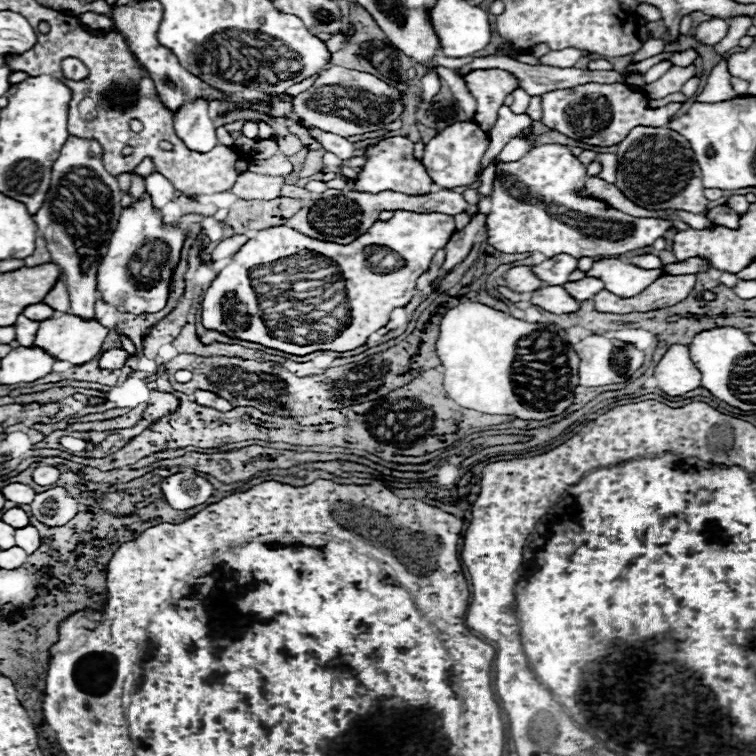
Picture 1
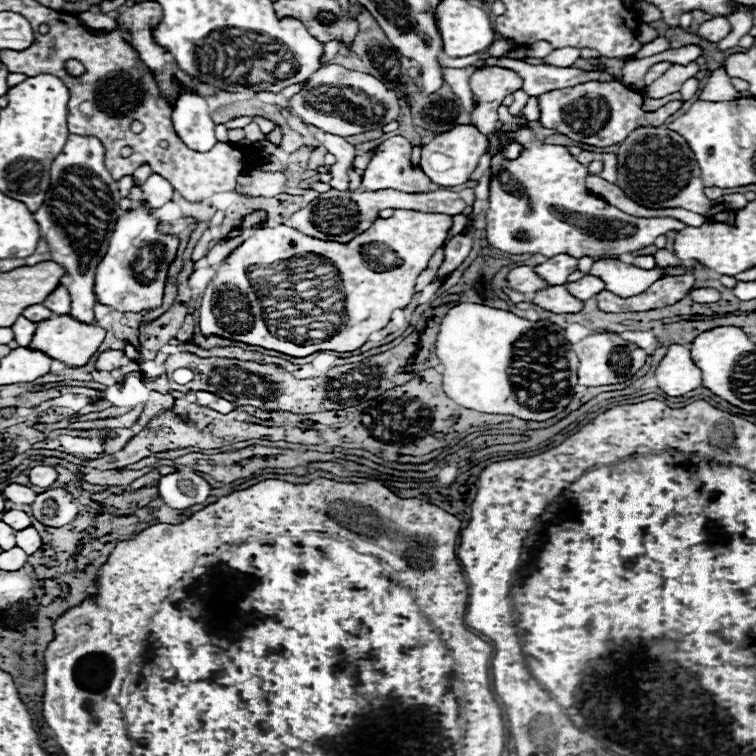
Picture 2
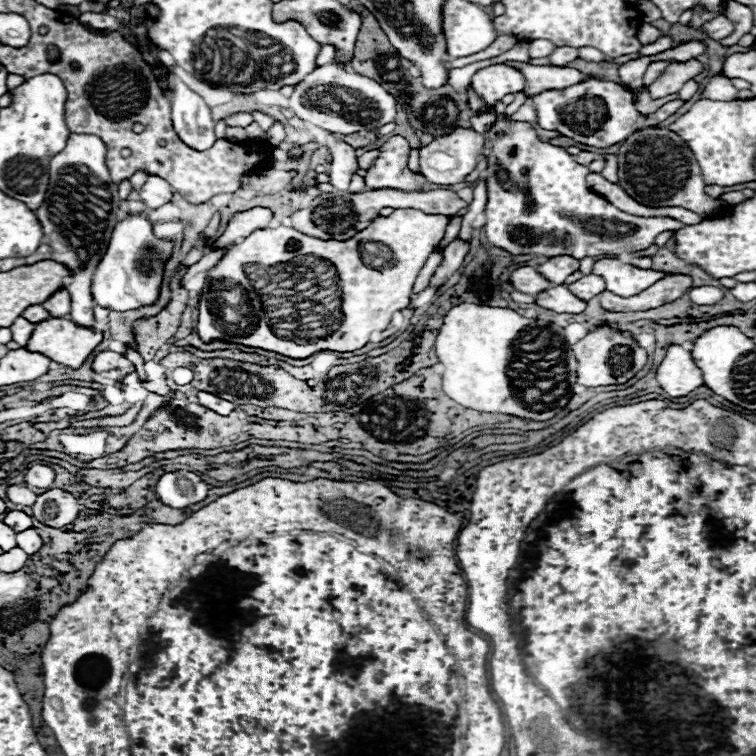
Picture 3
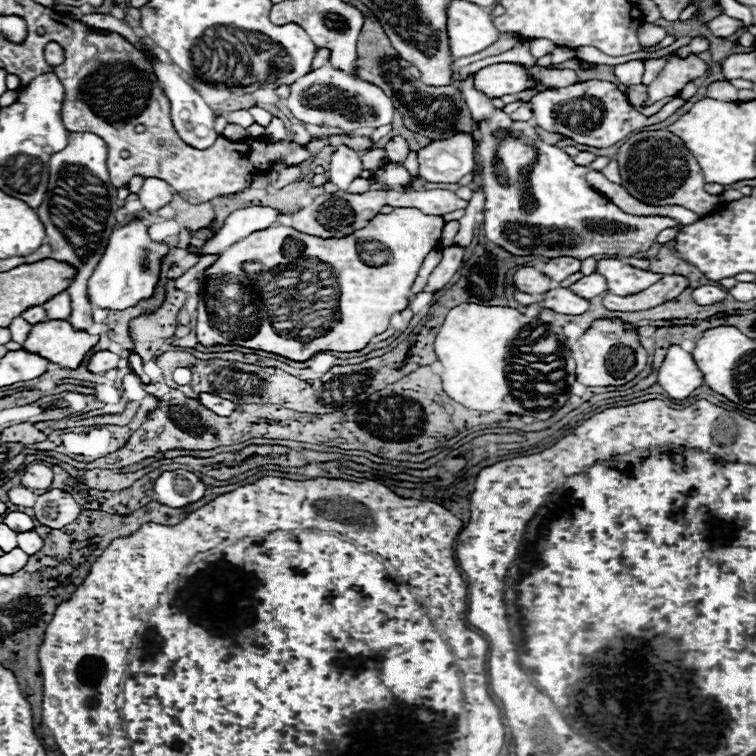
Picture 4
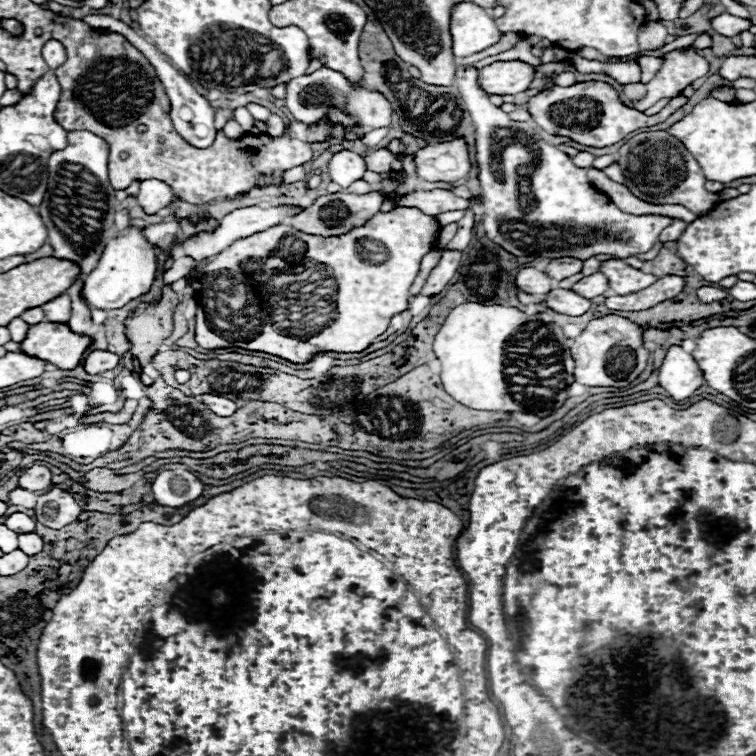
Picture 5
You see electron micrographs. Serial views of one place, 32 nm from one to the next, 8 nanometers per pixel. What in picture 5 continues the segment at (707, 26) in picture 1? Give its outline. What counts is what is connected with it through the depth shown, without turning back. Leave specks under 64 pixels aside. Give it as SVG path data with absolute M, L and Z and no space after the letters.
M724 12L724 14L720 14L720 16L716 16L716 18L712 20L712 28L714 28L718 34L728 36L728 38L732 38L732 36L744 32L744 30L750 30L752 26L754 26L752 20L738 18L738 16L732 16L732 14L728 14L728 12Z

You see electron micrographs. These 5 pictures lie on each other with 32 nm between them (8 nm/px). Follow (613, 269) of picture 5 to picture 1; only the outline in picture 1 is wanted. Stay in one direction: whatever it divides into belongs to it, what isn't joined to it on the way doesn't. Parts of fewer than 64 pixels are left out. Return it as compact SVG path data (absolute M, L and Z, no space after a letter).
M618 258L616 260L598 260L586 272L586 276L600 278L608 292L622 296L622 298L640 294L644 288L648 288L662 274L664 274L662 270L644 270L634 264L626 264Z

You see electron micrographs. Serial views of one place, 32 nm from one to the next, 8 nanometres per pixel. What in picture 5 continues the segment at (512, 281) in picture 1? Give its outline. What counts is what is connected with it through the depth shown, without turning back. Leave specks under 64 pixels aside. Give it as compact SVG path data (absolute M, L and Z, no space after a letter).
M522 268L516 274L516 288L526 292L526 294L546 296L550 290L556 288L556 280L552 280L544 272L538 272L536 268Z

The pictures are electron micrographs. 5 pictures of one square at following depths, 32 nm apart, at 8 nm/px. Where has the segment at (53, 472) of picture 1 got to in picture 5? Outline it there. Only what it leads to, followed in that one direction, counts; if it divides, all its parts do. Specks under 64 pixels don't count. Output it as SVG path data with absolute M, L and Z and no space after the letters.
M32 466L22 472L22 476L18 478L18 486L30 492L36 492L36 490L48 488L50 478L52 478L52 472L46 466Z

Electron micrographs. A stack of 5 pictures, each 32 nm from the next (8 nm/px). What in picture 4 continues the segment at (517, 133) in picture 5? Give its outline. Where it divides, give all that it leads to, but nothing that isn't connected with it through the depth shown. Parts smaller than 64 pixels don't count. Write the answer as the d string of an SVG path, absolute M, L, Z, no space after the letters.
M474 74L458 82L458 90L464 96L464 102L478 122L478 156L482 172L482 190L486 196L484 202L484 232L486 238L500 248L508 250L514 256L572 256L578 260L608 254L608 256L632 256L636 252L646 252L658 238L664 228L676 226L676 220L668 216L634 216L626 214L598 190L594 190L588 180L588 168L580 168L574 160L560 148L546 144L538 138L532 122L514 122L502 110L494 108L492 102L474 86Z

